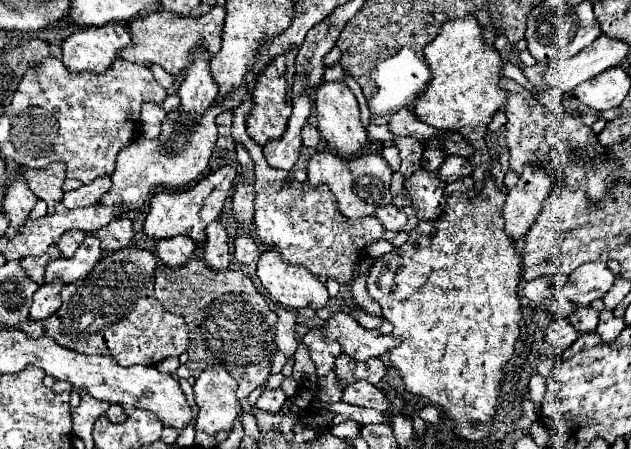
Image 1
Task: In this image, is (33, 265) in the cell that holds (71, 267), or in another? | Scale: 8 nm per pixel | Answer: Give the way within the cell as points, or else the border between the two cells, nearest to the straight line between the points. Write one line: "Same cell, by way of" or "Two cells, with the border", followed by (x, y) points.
Two cells, with the border (44, 283), (46, 266), (48, 266), (48, 264), (52, 262), (52, 260), (57, 260), (59, 257), (61, 257)

